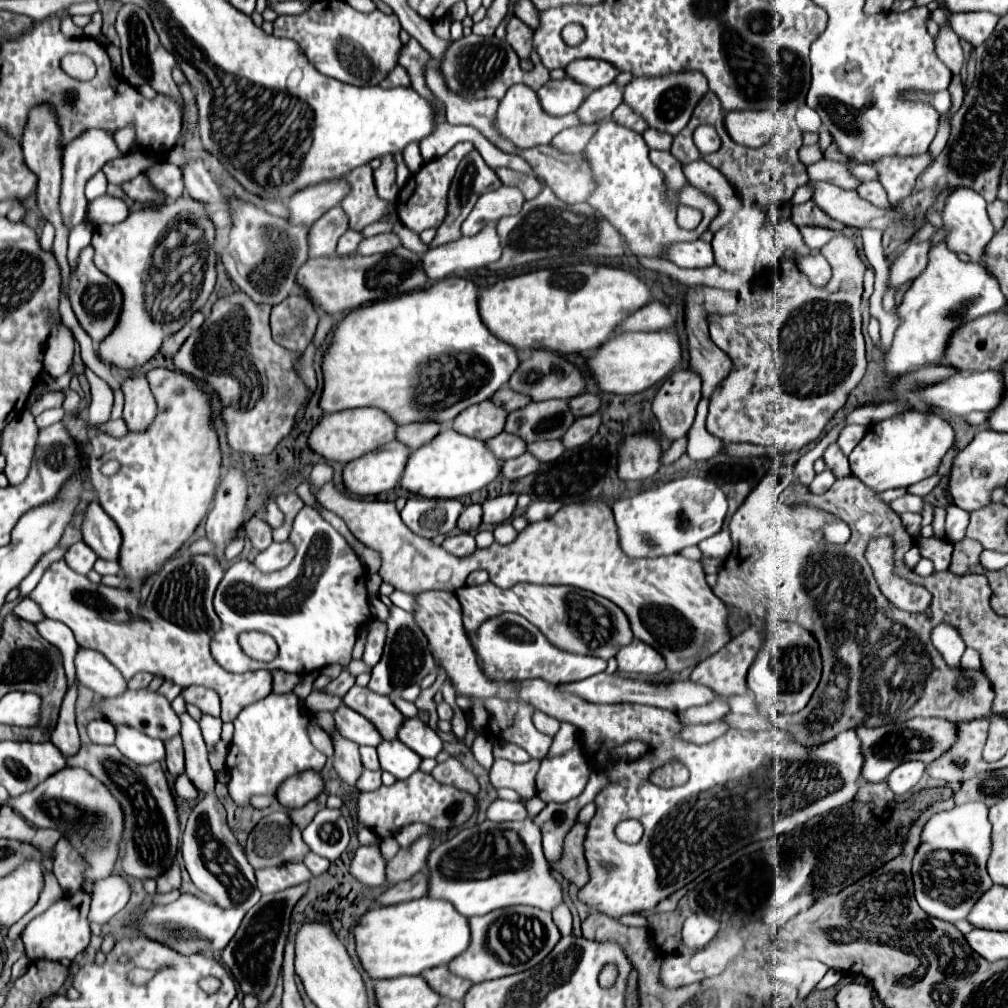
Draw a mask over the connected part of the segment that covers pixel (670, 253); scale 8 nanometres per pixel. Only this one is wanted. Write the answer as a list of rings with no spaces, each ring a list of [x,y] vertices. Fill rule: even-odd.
[[[700,238],[692,242],[668,244],[662,258],[674,262],[680,268],[706,268],[714,264],[712,246]]]

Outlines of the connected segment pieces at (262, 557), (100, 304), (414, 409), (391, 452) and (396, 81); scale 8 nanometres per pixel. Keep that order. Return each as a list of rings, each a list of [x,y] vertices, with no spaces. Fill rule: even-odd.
[[[272,542],[266,550],[262,550],[254,558],[254,566],[260,572],[276,572],[288,566],[288,562],[294,558],[294,548],[290,542]]]
[[[88,246],[80,252],[78,270],[76,270],[76,276],[72,278],[70,304],[74,308],[74,314],[80,322],[80,326],[88,332],[88,336],[94,342],[102,342],[116,328],[120,312],[122,312],[124,298],[122,298],[120,288],[116,288],[116,284],[112,284],[112,280],[108,280],[108,276],[104,276],[104,272],[100,272],[96,268],[96,264],[92,264],[92,254],[94,254],[92,246]]]
[[[450,276],[428,290],[414,290],[404,296],[386,298],[350,312],[336,328],[334,340],[324,354],[324,392],[320,408],[340,412],[346,408],[376,406],[396,424],[438,420],[450,424],[468,406],[492,398],[516,372],[518,350],[496,338],[480,318],[478,286],[472,280]]]
[[[392,440],[374,452],[348,462],[344,466],[346,488],[358,496],[376,496],[398,488],[410,452],[412,450],[404,448],[404,444]]]
[[[400,64],[394,66],[394,70],[388,74],[388,80],[384,80],[380,86],[384,88],[392,88],[392,86],[410,86],[410,76],[406,72],[406,68],[402,68]]]

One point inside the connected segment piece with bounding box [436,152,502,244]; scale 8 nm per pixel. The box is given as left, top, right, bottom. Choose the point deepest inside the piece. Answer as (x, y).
(473, 178)

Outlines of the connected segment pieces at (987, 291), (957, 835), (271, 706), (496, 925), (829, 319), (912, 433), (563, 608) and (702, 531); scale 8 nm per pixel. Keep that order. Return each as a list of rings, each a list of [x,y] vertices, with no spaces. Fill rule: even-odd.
[[[944,227],[932,236],[934,246],[930,250],[930,262],[926,270],[916,280],[912,280],[902,298],[902,304],[896,308],[900,324],[894,332],[892,348],[886,354],[888,376],[902,376],[916,368],[942,364],[944,350],[948,348],[948,336],[954,332],[954,328],[968,320],[990,314],[1006,304],[998,280],[984,266],[962,262],[952,250],[948,250],[946,236],[948,230]]]
[[[970,802],[954,806],[948,812],[934,814],[922,834],[922,844],[912,862],[912,878],[916,900],[920,908],[946,922],[968,918],[972,906],[994,884],[988,876],[986,864],[992,852],[992,824],[988,820],[988,806]]]
[[[274,694],[244,708],[234,720],[234,738],[226,760],[228,792],[236,804],[250,804],[252,796],[276,794],[278,786],[304,770],[320,772],[326,756],[314,748],[308,736],[310,714],[302,710],[294,694]]]
[[[530,906],[502,908],[484,916],[474,916],[468,922],[472,930],[472,944],[468,946],[468,952],[462,952],[460,956],[456,956],[448,964],[448,968],[450,972],[456,972],[458,976],[468,978],[474,984],[534,968],[552,952],[552,948],[562,938],[560,930],[552,920],[552,914],[542,912],[538,908],[530,908]],[[490,940],[500,944],[490,946]]]
[[[838,236],[822,248],[824,258],[832,266],[832,278],[826,286],[810,284],[800,270],[796,258],[782,260],[778,276],[762,282],[764,292],[754,292],[748,306],[732,314],[708,316],[710,336],[734,362],[732,374],[712,394],[706,418],[706,430],[722,442],[750,442],[758,446],[774,446],[780,452],[800,450],[816,440],[830,418],[846,404],[848,394],[866,374],[866,352],[862,336],[862,278],[864,262],[858,258],[856,246],[846,236]]]
[[[908,410],[898,416],[876,422],[848,458],[852,476],[856,476],[870,490],[884,492],[890,488],[908,488],[934,476],[942,464],[944,454],[952,446],[954,428],[948,420],[932,412]]]
[[[492,582],[480,586],[462,586],[456,592],[456,598],[462,606],[462,620],[465,630],[472,634],[478,630],[484,620],[504,612],[516,612],[524,616],[528,622],[540,628],[540,632],[560,650],[598,656],[598,658],[614,658],[622,646],[628,646],[634,636],[628,624],[628,616],[610,600],[600,598],[588,590],[580,590],[574,586],[538,586],[538,584],[516,584],[508,590],[494,586]]]
[[[686,476],[628,498],[620,498],[612,504],[612,512],[622,550],[632,558],[650,558],[676,554],[682,548],[694,546],[700,540],[720,532],[728,512],[728,498],[714,480]]]

